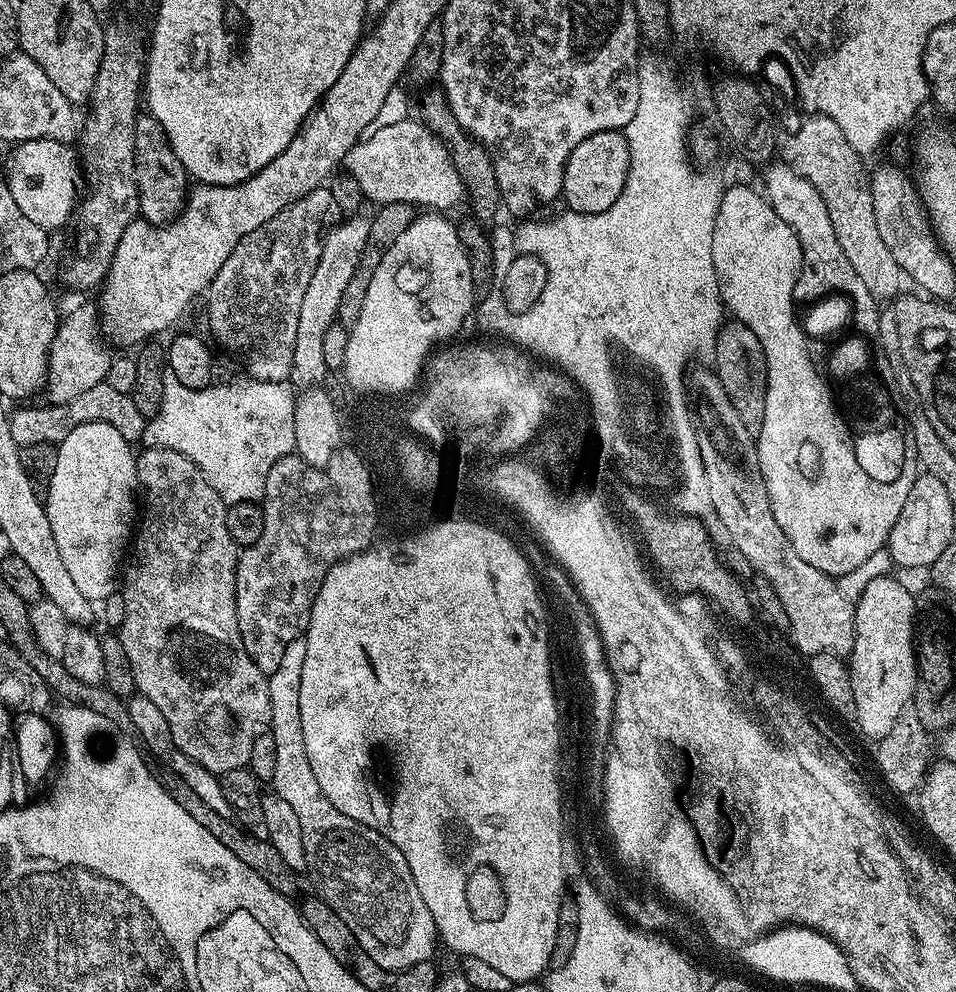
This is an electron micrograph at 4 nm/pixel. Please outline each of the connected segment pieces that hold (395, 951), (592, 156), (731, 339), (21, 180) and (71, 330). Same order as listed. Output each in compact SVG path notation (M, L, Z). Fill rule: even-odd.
M304 638L290 642L290 646L286 646L286 655L282 658L278 670L274 670L268 676L270 710L272 711L270 731L274 738L274 778L270 781L270 784L271 787L276 787L273 788L275 795L280 796L287 805L291 805L291 809L295 811L295 816L298 818L299 825L302 828L302 842L305 843L305 854L308 859L307 871L312 872L313 878L316 879L317 889L315 888L315 891L320 899L325 900L336 911L338 918L342 918L342 922L346 922L346 926L350 926L350 930L354 934L354 938L362 946L362 950L366 950L366 954L370 954L370 958L374 958L374 962L378 962L380 968L385 968L391 972L401 972L407 968L413 968L416 964L431 961L433 959L432 950L438 946L434 918L430 918L430 910L426 910L426 902L422 902L422 894L418 894L418 882L414 882L414 874L410 874L410 866L406 866L406 858L402 858L402 850L398 850L398 846L391 844L378 830L354 822L354 818L346 818L346 814L334 810L334 806L330 806L330 798L326 798L326 794L322 794L322 786L318 786L318 778L314 778L314 770L310 770L310 758L306 758L306 742L302 742L302 722L298 710L298 690L302 682L302 662L306 662L306 639Z
M623 131L590 134L590 138L578 142L566 162L562 178L562 200L568 203L567 211L589 216L610 210L618 194L622 194L622 186L626 184L629 162L630 150Z
M735 318L725 319L716 335L714 349L714 371L722 382L722 390L730 398L730 406L742 418L742 426L754 434L759 433L762 418L766 418L766 386L768 371L766 370L766 354L762 350L762 342L758 342L758 334L750 330L750 326Z
M21 139L16 146L8 160L6 179L10 194L14 194L14 202L18 202L18 210L45 230L60 228L67 220L69 223L78 207L76 183L82 180L77 153L72 153L69 145L59 144L56 140Z
M95 303L80 304L65 320L63 317L57 323L54 342L48 351L47 403L65 404L78 398L78 394L91 390L93 386L105 383L114 359L111 350L102 335L102 321Z

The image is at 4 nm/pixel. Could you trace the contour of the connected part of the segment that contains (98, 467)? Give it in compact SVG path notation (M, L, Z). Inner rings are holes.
M86 422L82 426L74 426L74 430L66 434L66 438L56 449L54 478L50 478L43 506L50 522L50 531L54 534L54 543L58 546L58 555L62 557L70 579L78 585L80 593L86 594L86 598L93 602L106 599L115 588L117 591L122 561L134 536L134 517L138 512L138 485L137 453L132 452L132 448L130 441L122 438L122 434L118 434L118 430L110 426L110 422Z

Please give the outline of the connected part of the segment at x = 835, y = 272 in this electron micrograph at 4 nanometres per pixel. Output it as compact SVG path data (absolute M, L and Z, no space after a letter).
M783 162L769 163L763 172L763 195L778 214L778 218L782 218L782 222L792 227L802 250L802 266L794 282L793 301L797 305L808 306L826 296L842 295L851 304L851 327L860 328L856 330L861 337L875 337L880 330L881 305L870 294L870 290L866 290L862 278L854 274L854 266L850 266L842 246L838 246L838 238L834 238L834 226L830 226L826 202L822 202L822 196L818 194L816 187Z

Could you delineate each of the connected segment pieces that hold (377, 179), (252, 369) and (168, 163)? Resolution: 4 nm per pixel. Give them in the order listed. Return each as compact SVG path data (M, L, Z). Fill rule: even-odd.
M409 118L402 122L394 122L394 126L382 126L372 128L367 133L366 138L361 139L359 144L354 145L350 154L346 154L343 162L347 175L362 186L362 194L372 202L373 205L383 206L386 204L410 204L419 206L425 204L428 210L448 210L461 199L465 199L466 193L464 183L454 170L452 153L446 150L446 146L438 137L428 129L425 124L420 123L419 119Z
M331 187L310 190L310 194L274 214L270 222L246 234L208 285L211 339L233 352L244 363L243 371L251 379L278 382L291 377L302 297L306 295L306 286L310 286L314 266L318 266L324 240L341 216Z
M147 112L137 115L135 120L135 180L138 186L139 215L152 224L171 223L184 210L190 190L190 177L182 166L179 153L171 139L153 116Z

